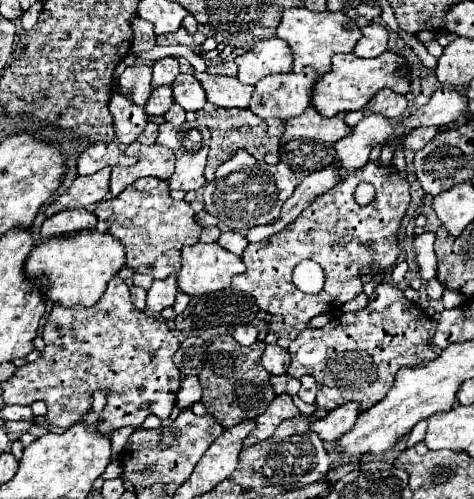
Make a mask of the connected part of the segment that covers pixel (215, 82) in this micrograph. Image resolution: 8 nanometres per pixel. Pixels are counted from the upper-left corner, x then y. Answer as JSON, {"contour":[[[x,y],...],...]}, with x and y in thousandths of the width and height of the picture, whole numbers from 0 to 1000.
{"contour":[[[376,114],[380,142],[401,146],[418,158],[426,178],[435,182],[435,198],[460,214],[502,214],[519,218],[523,202],[536,186],[536,174],[511,170],[498,154],[468,154],[468,150],[443,150],[443,146],[418,146],[397,118]]]}

